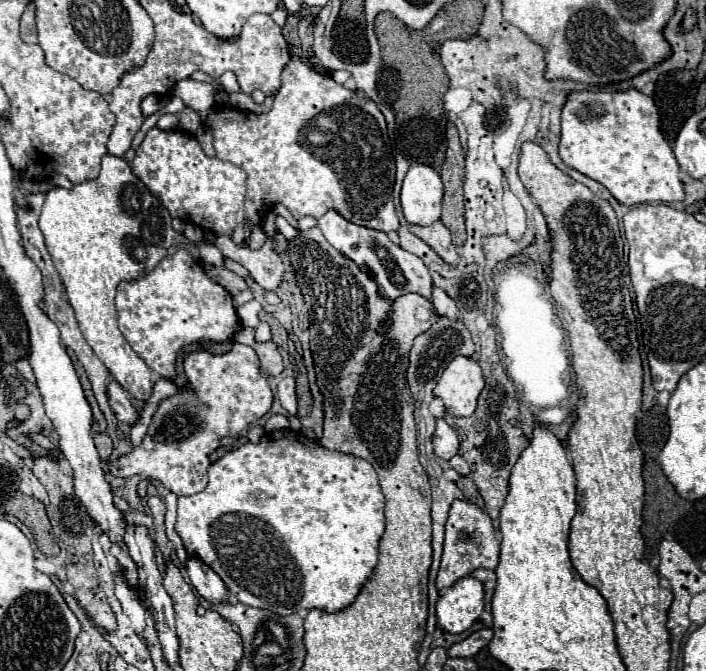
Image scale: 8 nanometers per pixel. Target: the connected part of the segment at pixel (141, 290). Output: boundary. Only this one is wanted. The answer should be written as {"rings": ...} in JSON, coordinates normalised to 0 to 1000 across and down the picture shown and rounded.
{"rings":[[[252,368],[244,380],[232,383],[212,407],[190,419],[170,419],[164,431],[164,461],[167,461],[167,487],[181,508],[181,514],[193,523],[193,529],[227,562],[246,565],[249,562],[249,532],[258,517],[278,508],[303,508],[320,511],[331,496],[343,490],[334,458],[329,455],[329,440],[309,422],[303,422],[286,392],[269,380],[261,368]]]}

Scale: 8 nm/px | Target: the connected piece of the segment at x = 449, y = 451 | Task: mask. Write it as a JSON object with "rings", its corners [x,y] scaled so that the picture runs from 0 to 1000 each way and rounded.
{"rings":[[[620,621],[618,624],[618,642],[615,642],[615,654],[612,654],[612,663],[615,663],[615,675],[623,681],[623,684],[640,684],[646,675],[649,675],[649,648],[646,642],[629,627],[629,621]]]}

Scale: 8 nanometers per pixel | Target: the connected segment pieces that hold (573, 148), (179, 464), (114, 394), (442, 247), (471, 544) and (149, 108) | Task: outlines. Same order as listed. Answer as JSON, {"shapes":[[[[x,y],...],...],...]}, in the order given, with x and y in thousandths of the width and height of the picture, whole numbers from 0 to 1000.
{"shapes":[[[[892,133],[892,136],[824,136],[824,139],[810,139],[796,162],[796,204],[793,204],[793,234],[802,246],[813,249],[816,255],[827,258],[830,264],[836,267],[844,267],[850,270],[881,306],[904,306],[904,303],[958,303],[958,300],[969,300],[969,273],[963,270],[963,249],[960,249],[960,240],[952,228],[952,219],[949,213],[941,207],[938,195],[935,195],[935,171],[932,171],[932,162],[926,156],[926,151],[915,142],[909,142],[907,136],[901,133]]],[[[331,511],[329,523],[300,529],[295,523],[266,526],[261,535],[266,580],[232,595],[210,636],[201,663],[173,681],[153,684],[147,705],[181,714],[187,708],[227,717],[246,738],[283,735],[295,720],[295,678],[312,666],[312,651],[337,648],[385,607],[385,583],[368,556],[368,538],[357,517]]],[[[159,565],[159,568],[153,571],[150,583],[153,583],[156,610],[159,610],[159,615],[164,618],[164,624],[167,624],[167,627],[176,627],[176,630],[181,630],[181,633],[190,633],[190,627],[193,627],[193,613],[190,613],[187,601],[184,601],[181,586],[173,580],[173,574]]],[[[618,329],[606,338],[584,335],[581,344],[589,353],[595,353],[601,362],[606,362],[623,380],[623,386],[629,386],[635,395],[646,395],[652,389],[652,380],[646,377],[646,368],[637,359],[637,344],[623,329]]],[[[643,747],[632,776],[629,824],[626,824],[620,863],[618,863],[618,878],[643,872],[649,863],[666,857],[671,848],[680,848],[680,845],[700,848],[705,842],[705,827],[708,827],[708,809],[700,800],[700,785],[694,770],[680,756],[663,747]]],[[[210,142],[204,151],[201,151],[201,168],[210,174],[215,168],[221,168],[224,162],[229,162],[235,156],[235,148],[232,145],[221,145],[221,142]]]]}

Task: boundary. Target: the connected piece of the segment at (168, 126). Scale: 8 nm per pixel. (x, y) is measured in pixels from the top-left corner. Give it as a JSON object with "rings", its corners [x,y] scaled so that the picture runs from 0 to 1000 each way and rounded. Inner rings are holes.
{"rings":[[[235,168],[235,171],[229,171],[229,174],[224,177],[221,189],[229,192],[229,195],[246,195],[246,192],[252,192],[252,174]]]}

